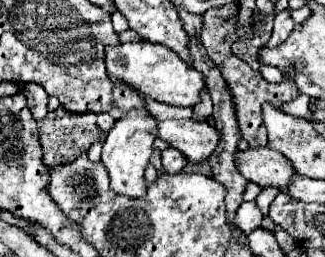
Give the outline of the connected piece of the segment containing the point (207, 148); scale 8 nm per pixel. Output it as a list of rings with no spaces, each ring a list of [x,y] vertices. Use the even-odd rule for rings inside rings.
[[[196,119],[160,121],[158,137],[164,139],[170,147],[178,149],[192,163],[206,161],[214,153],[220,139],[214,125]]]

